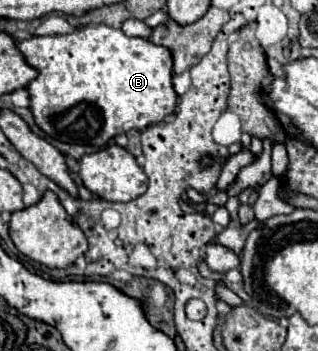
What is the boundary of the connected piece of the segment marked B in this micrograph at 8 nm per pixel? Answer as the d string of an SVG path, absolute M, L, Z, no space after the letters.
M84 25L66 35L34 35L16 47L38 71L38 77L26 87L30 111L36 125L52 139L106 147L112 137L160 123L176 111L172 55L148 39L128 37L122 29L106 25Z

